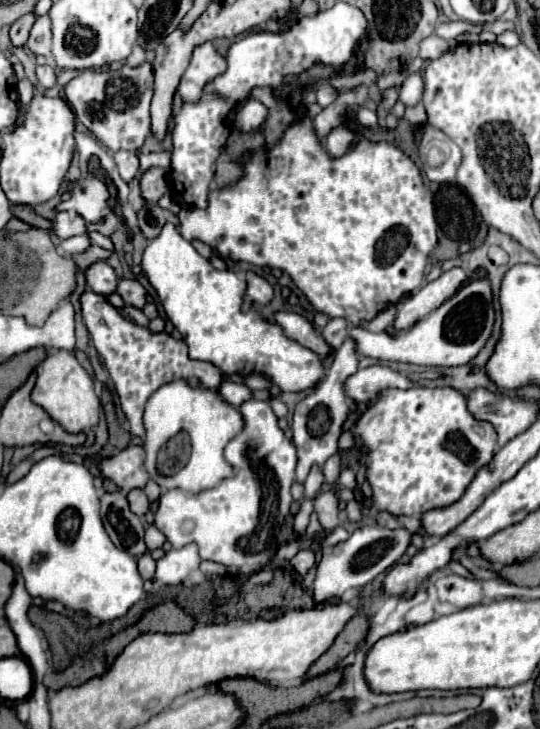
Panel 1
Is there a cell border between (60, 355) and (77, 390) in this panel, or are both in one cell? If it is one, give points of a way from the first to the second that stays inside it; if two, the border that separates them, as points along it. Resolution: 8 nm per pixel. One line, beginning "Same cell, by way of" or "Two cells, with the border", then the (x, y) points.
Same cell, by way of (61, 386)

